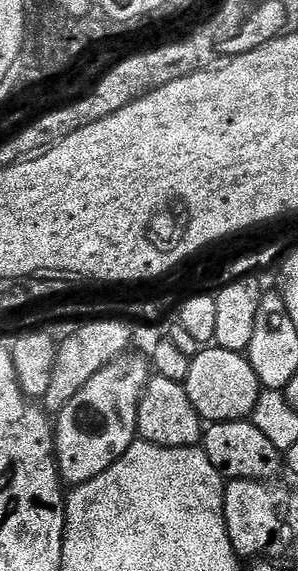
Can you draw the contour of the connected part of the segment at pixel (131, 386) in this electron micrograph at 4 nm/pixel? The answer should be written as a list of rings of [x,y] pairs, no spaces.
[[[132,355],[120,356],[98,370],[55,417],[56,461],[65,485],[75,486],[98,478],[137,440],[138,406],[150,379],[150,364],[145,357],[143,360]]]

